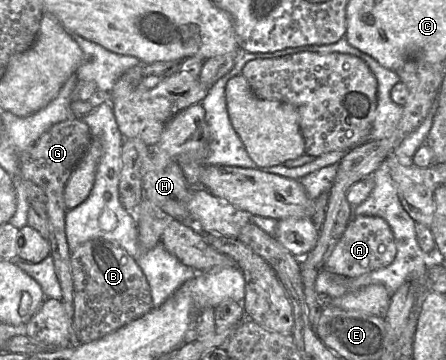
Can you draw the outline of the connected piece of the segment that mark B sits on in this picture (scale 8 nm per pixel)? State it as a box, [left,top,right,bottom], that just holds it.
[70,238,153,343]

